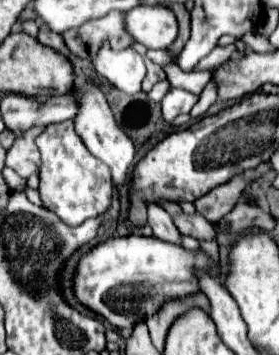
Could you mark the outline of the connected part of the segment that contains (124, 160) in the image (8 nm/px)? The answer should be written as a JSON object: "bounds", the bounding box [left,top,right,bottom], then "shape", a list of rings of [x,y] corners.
{"bounds":[74,81,136,185],"shape":[[[86,81],[80,87],[74,85],[74,89],[82,89],[82,101],[78,101],[78,117],[74,117],[76,133],[82,137],[84,145],[90,149],[90,153],[110,167],[114,183],[116,185],[126,183],[130,173],[132,173],[130,169],[134,169],[134,153],[136,153],[134,143],[114,121],[112,111],[110,111],[108,101],[106,101],[106,95],[100,91],[98,85],[94,85],[92,81]]]}

